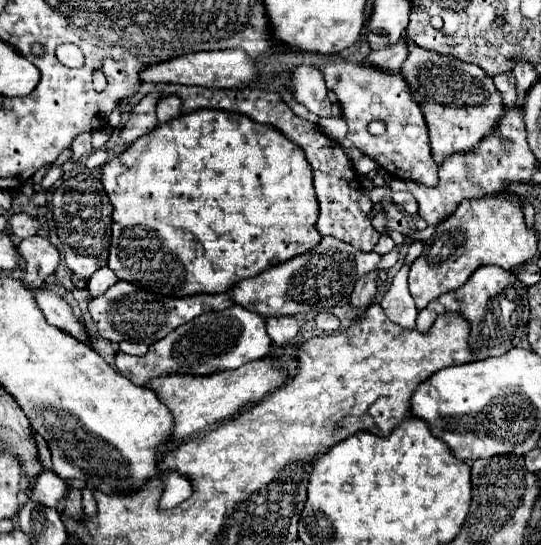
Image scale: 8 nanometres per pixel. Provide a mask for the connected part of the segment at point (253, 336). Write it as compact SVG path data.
M240 305L226 311L210 311L196 317L194 321L188 321L186 325L180 325L162 341L152 343L150 351L142 359L136 359L134 383L144 385L150 379L162 375L210 375L218 371L232 371L244 363L268 357L270 349L272 341L266 333L266 323L258 313Z

